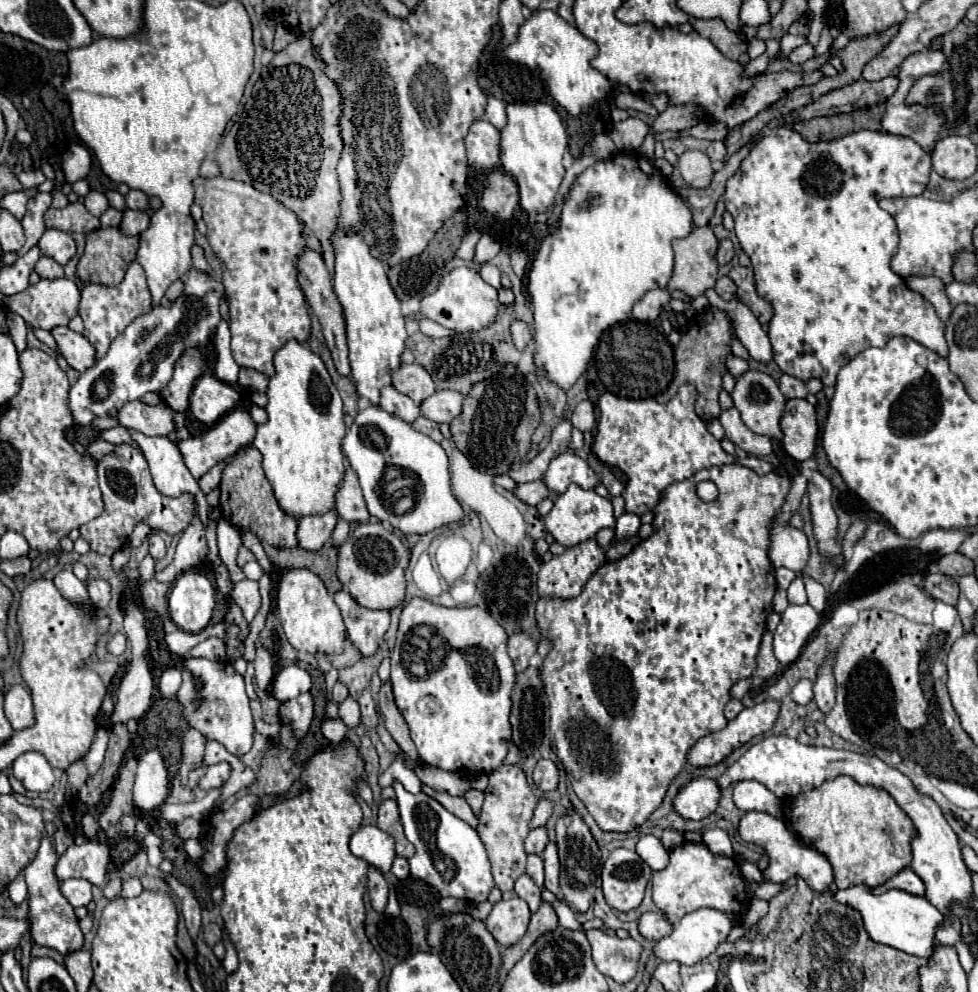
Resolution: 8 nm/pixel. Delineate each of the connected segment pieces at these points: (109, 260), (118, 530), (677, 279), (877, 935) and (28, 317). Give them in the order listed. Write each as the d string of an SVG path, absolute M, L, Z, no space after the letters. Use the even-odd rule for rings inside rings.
M96 229L86 237L86 249L78 263L82 281L118 285L138 251L138 237L128 237L120 229Z
M130 443L114 445L112 453L96 461L96 471L104 495L104 515L80 527L80 537L84 537L90 543L92 551L100 555L112 555L114 551L126 545L128 535L140 521L148 523L154 530L170 535L182 533L188 527L192 517L192 495L180 495L174 499L160 495L152 483L146 457L138 447Z
M708 225L694 227L686 239L676 241L674 275L668 287L682 291L690 299L696 299L704 295L706 289L712 289L718 279L716 249L718 241Z
M852 885L848 889L838 889L836 893L832 893L832 897L838 903L856 909L862 915L864 927L872 941L890 945L894 949L900 949L904 953L912 953L924 959L932 955L934 927L942 921L942 913L936 907L932 907L928 899L900 891L900 889L888 889L880 895L874 895L868 885Z
M60 277L60 279L40 279L36 285L30 285L28 289L4 297L2 301L10 311L18 313L28 325L32 327L40 327L40 329L52 329L56 325L68 325L72 317L78 315L78 307L80 307L80 289L76 287L74 281Z

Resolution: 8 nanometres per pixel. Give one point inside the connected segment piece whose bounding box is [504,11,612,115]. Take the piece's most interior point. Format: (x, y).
(545, 41)

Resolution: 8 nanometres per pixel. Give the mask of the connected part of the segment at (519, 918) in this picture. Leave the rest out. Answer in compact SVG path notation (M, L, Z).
M510 897L494 905L492 913L486 919L486 927L500 945L510 947L524 937L528 921L530 921L528 903L520 897Z

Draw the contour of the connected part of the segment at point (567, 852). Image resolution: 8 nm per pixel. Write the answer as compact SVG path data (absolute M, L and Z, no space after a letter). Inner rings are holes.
M568 811L556 823L556 843L560 855L560 891L564 901L576 911L586 913L594 903L594 895L600 889L600 873L602 873L602 857L600 847L596 845L588 825L576 811Z

